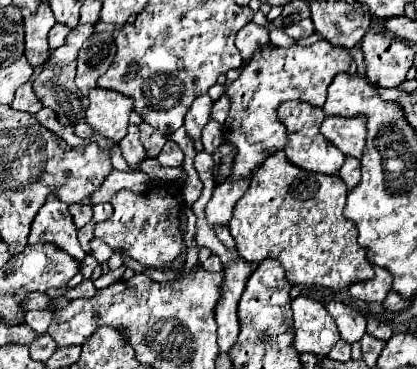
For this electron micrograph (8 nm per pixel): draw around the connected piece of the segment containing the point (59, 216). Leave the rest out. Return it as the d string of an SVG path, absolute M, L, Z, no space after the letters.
M47 196L47 202L41 206L39 214L35 216L29 234L29 244L37 242L39 244L51 242L79 262L83 262L85 258L85 252L77 240L77 228L73 224L69 208L57 196Z

